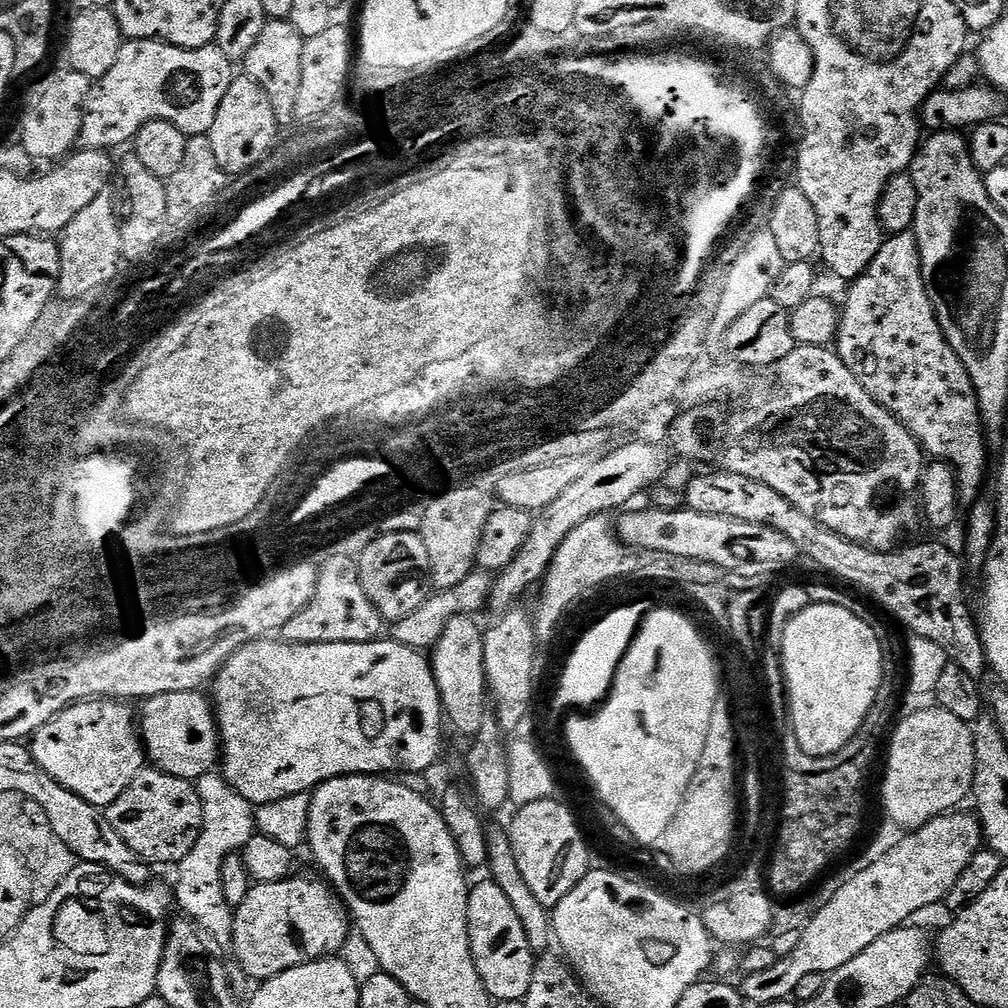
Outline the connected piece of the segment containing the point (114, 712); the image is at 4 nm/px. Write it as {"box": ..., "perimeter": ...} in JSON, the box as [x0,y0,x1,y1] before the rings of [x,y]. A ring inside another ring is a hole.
{"box":[31,698,146,809],"perimeter":[[[107,698],[82,700],[64,708],[31,736],[32,757],[66,790],[78,794],[95,808],[108,809],[146,764],[146,753],[137,733],[135,736],[128,728],[104,728],[104,720],[130,719],[132,712],[128,708],[131,707],[127,703]]]}

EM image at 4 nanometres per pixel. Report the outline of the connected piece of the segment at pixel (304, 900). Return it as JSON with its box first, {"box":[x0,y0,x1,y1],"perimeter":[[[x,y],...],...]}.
{"box":[231,874,350,982],"perimeter":[[[293,874],[287,880],[269,884],[253,883],[244,901],[237,906],[233,918],[231,951],[236,951],[240,968],[255,982],[263,982],[290,970],[294,966],[308,964],[311,960],[331,957],[348,940],[350,913],[339,896],[323,879],[311,880],[308,876]]]}

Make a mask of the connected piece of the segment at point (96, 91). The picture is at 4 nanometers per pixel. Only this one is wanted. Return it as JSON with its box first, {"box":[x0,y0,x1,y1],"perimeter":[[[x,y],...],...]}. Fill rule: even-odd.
{"box":[81,40,234,144],"perimeter":[[[130,40],[120,45],[118,58],[114,66],[102,74],[100,80],[93,83],[88,91],[88,100],[84,103],[84,125],[81,137],[105,136],[110,143],[124,144],[135,141],[136,136],[152,120],[170,122],[181,134],[189,136],[207,136],[210,126],[214,126],[214,114],[218,114],[218,106],[222,106],[222,98],[226,98],[226,90],[230,90],[234,79],[233,61],[222,54],[215,43],[204,48],[179,48],[167,44],[164,40]]]}

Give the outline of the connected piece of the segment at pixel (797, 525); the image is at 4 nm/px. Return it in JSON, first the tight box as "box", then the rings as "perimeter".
{"box":[683,470,986,678],"perimeter":[[[727,470],[704,472],[688,484],[683,503],[698,514],[718,514],[726,518],[738,518],[755,524],[765,524],[790,538],[797,553],[824,572],[861,588],[873,596],[890,615],[901,620],[912,631],[913,637],[934,642],[944,651],[951,663],[957,664],[966,674],[980,678],[986,672],[984,643],[979,627],[974,623],[974,612],[968,609],[964,597],[962,560],[944,544],[915,544],[895,552],[873,552],[863,544],[855,544],[845,536],[839,536],[826,526],[814,522],[808,514],[802,514],[778,490],[770,490],[754,478],[734,474]]]}

